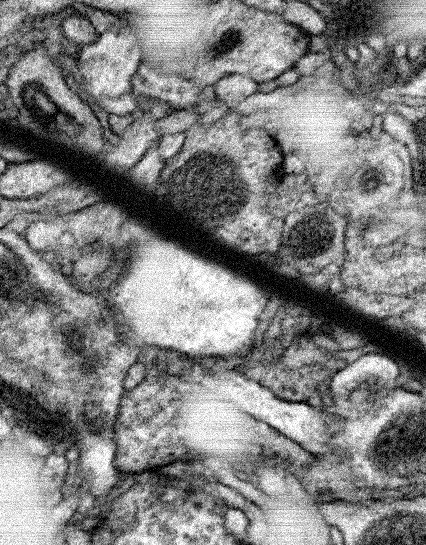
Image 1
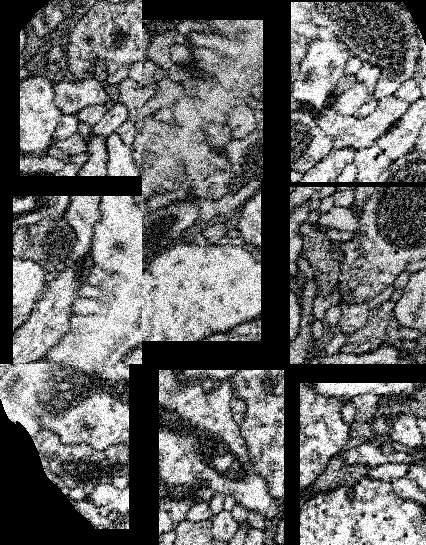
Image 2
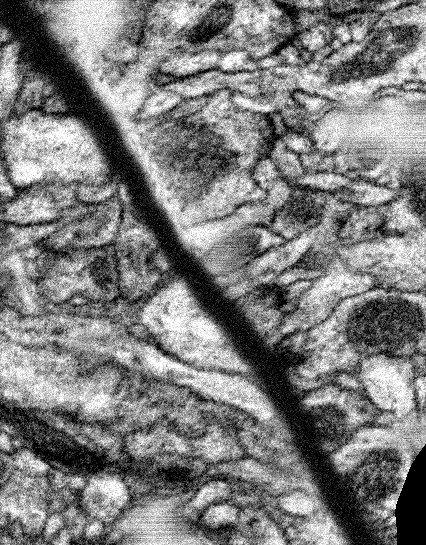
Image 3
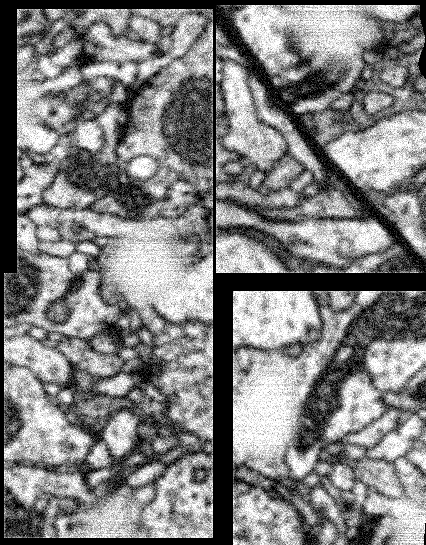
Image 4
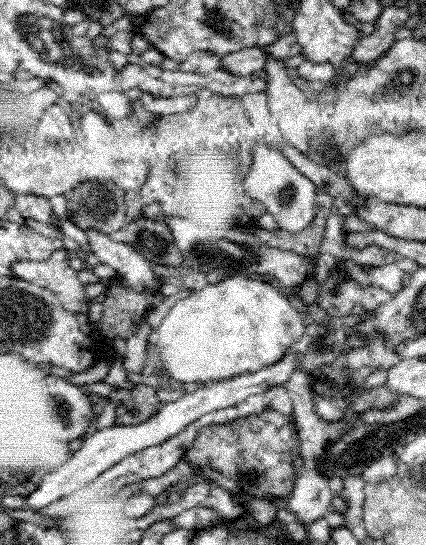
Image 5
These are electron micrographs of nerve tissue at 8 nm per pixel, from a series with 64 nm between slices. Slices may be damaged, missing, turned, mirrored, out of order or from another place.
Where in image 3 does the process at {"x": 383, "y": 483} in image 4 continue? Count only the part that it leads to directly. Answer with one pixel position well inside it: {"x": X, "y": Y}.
{"x": 25, "y": 499}

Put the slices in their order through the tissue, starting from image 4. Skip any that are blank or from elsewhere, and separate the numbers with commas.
4, 2, 1, 5, 3

